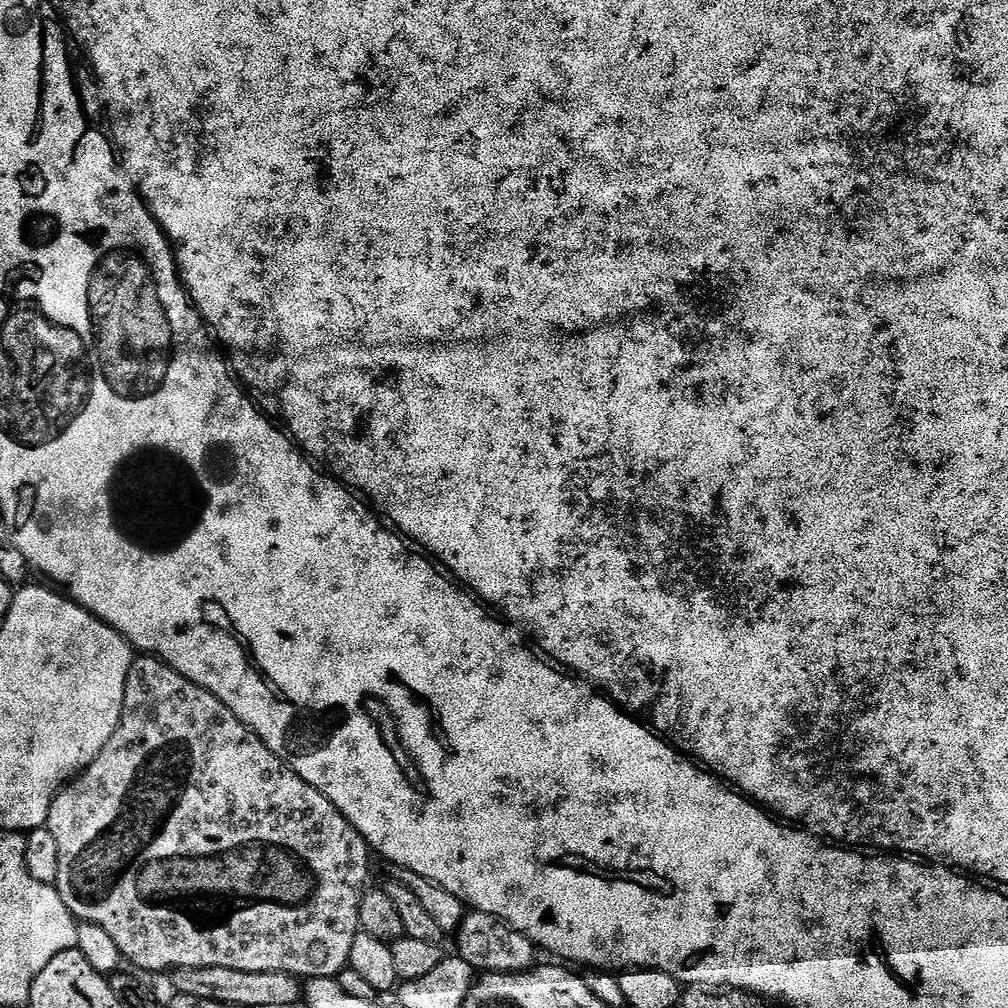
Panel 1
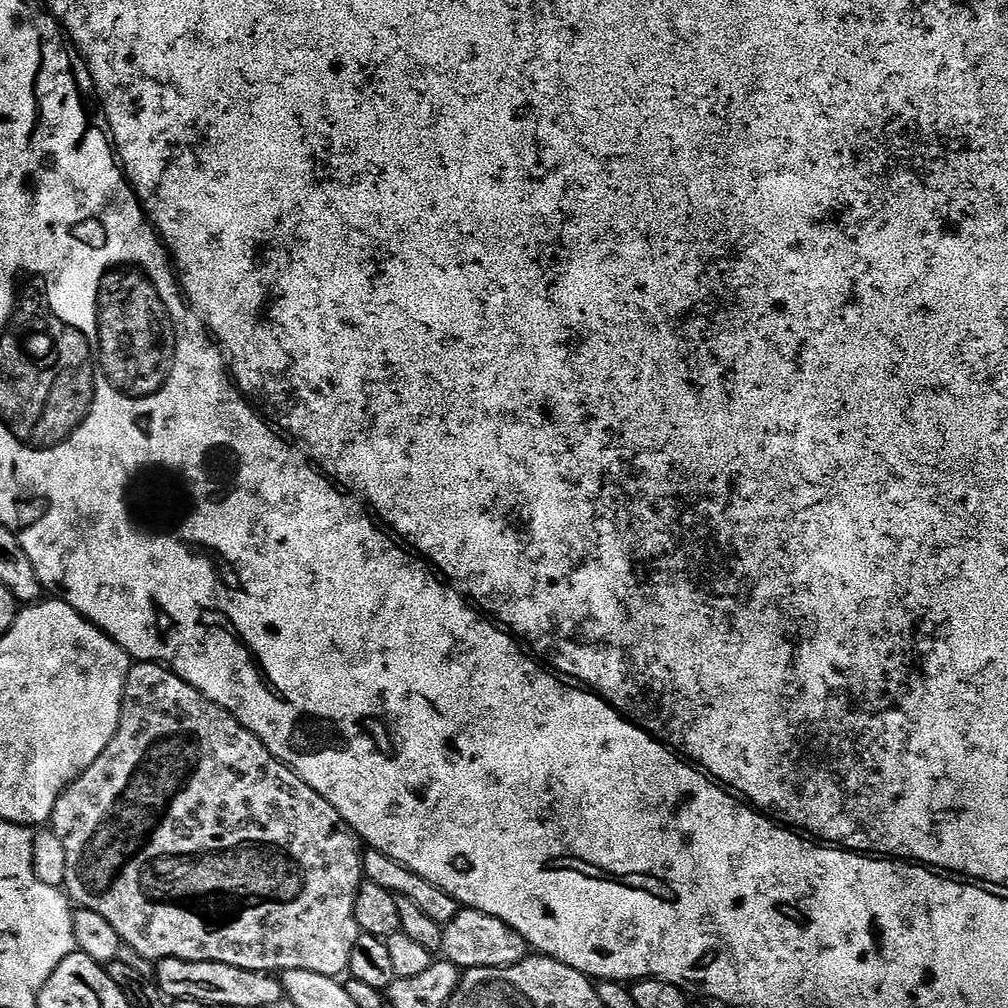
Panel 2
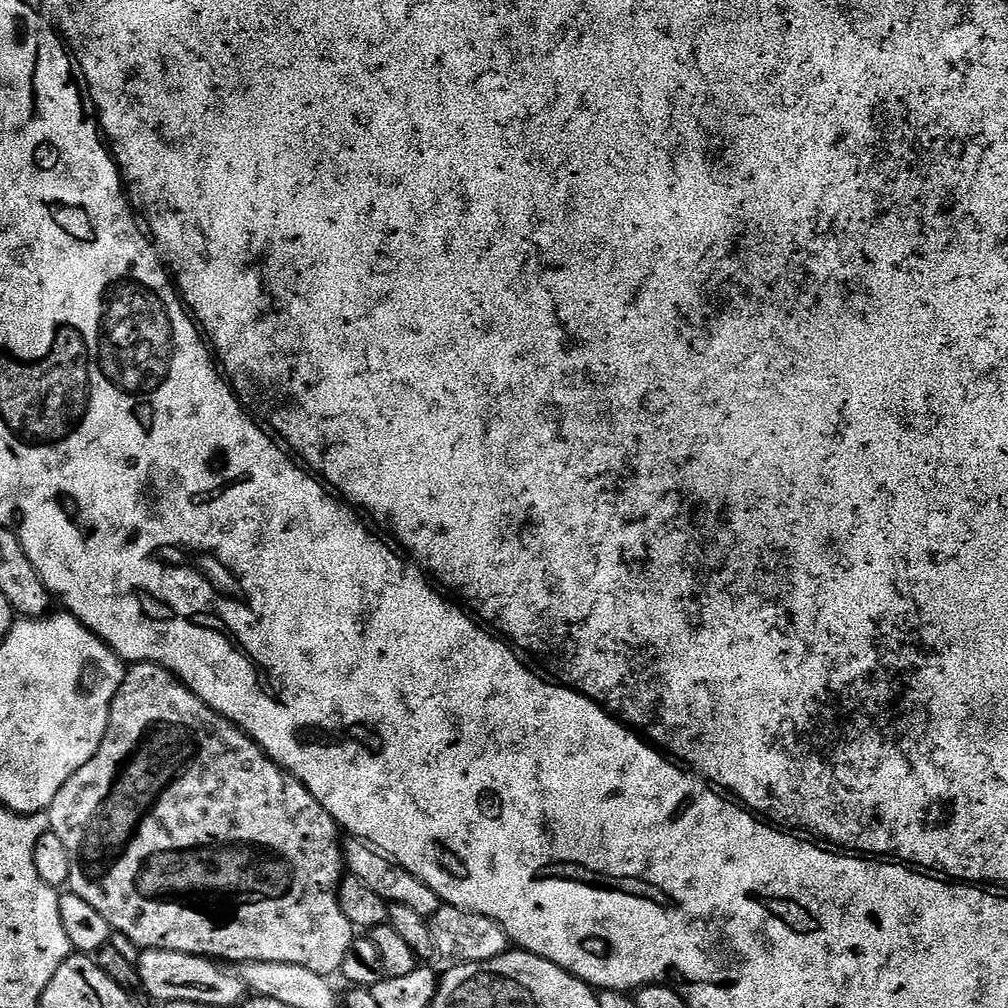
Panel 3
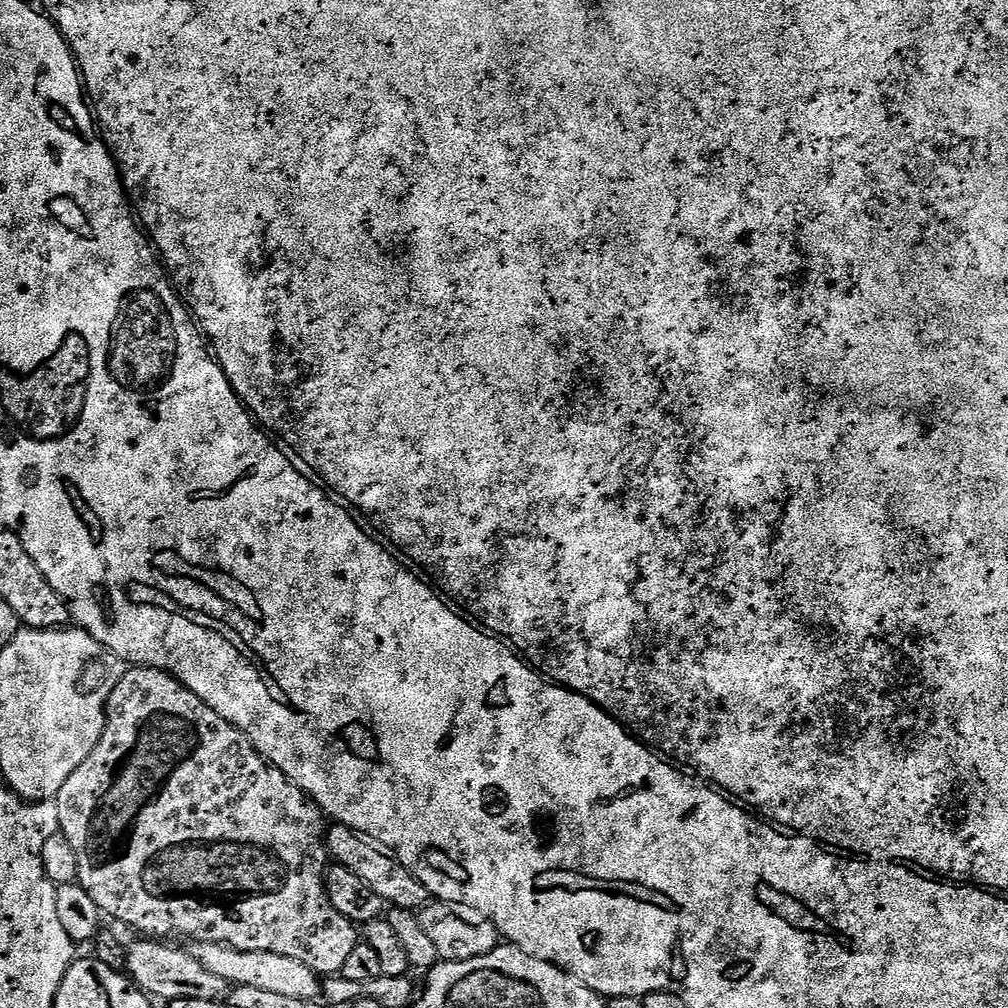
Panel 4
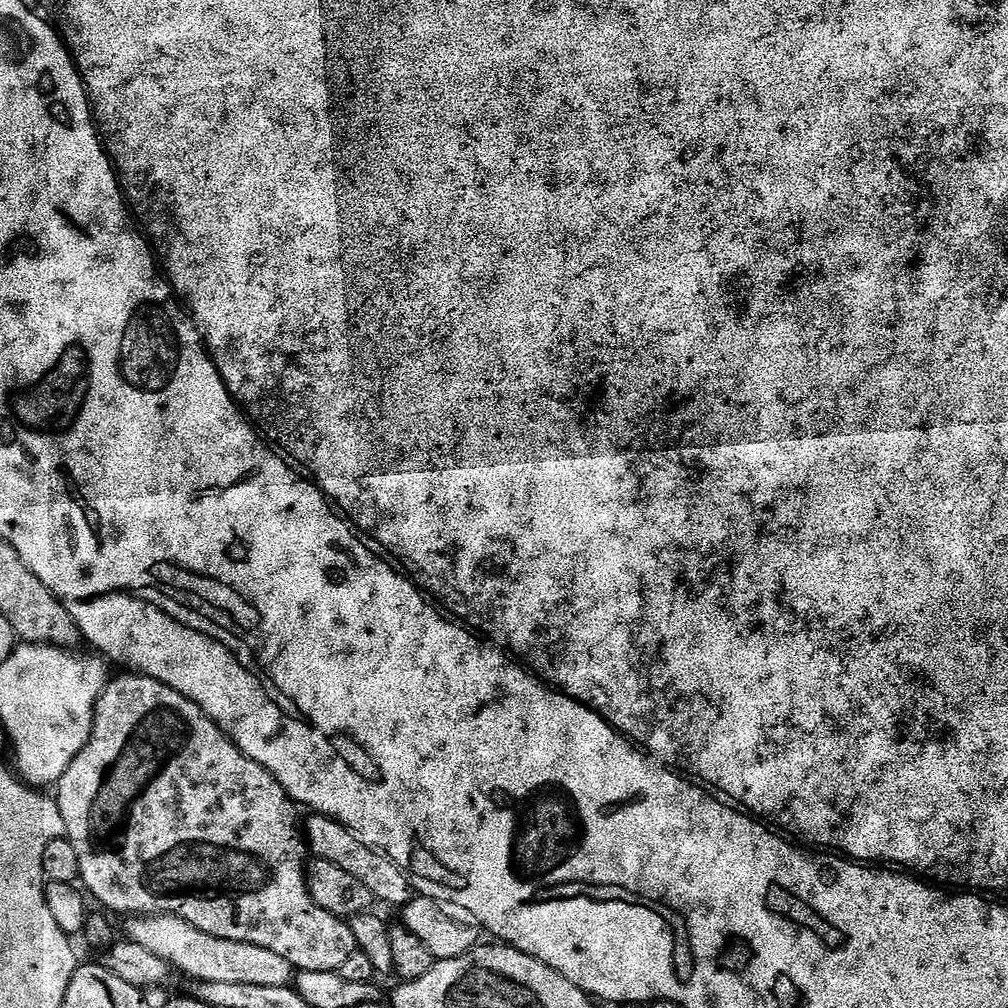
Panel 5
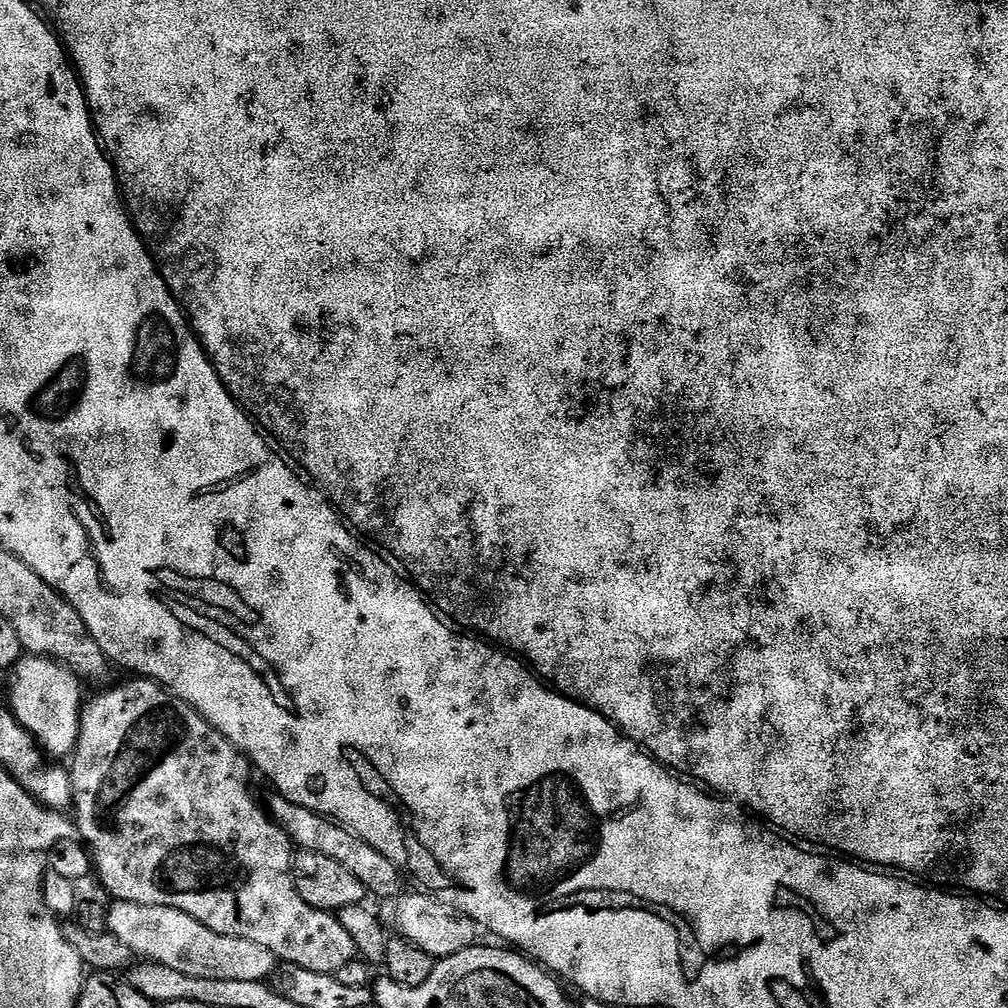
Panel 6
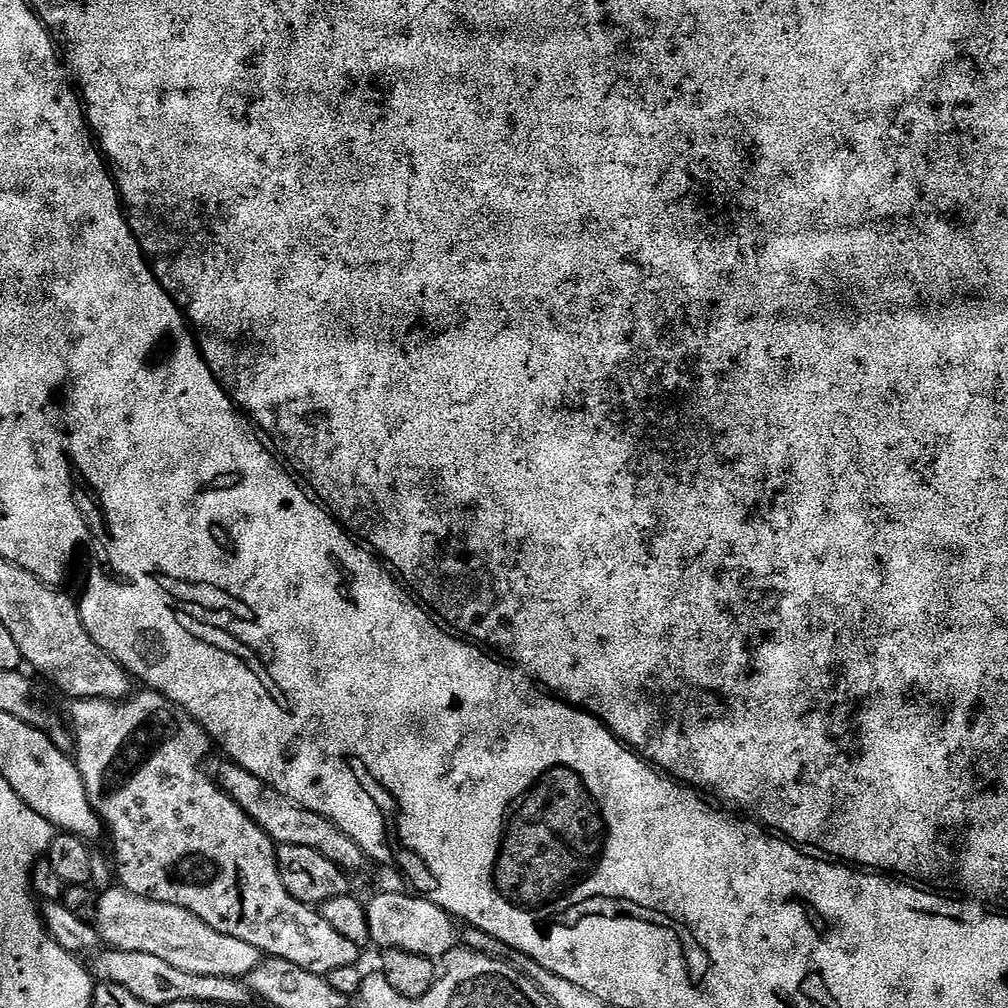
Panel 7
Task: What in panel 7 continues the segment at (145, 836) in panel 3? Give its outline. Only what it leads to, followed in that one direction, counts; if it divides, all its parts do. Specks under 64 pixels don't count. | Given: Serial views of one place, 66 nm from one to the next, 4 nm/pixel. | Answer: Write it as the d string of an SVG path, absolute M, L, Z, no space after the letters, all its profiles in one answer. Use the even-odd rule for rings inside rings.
M151 690L140 691L129 696L127 700L72 700L70 704L72 706L70 728L74 733L76 768L84 779L90 806L100 817L100 823L106 832L112 835L112 860L116 863L116 876L120 879L117 880L119 887L124 888L130 894L138 894L154 902L182 906L190 910L190 914L202 918L206 926L214 926L218 934L226 934L230 938L250 942L250 946L257 948L265 957L277 956L286 962L294 962L294 966L302 966L302 970L319 976L328 977L342 966L359 965L360 956L362 956L361 948L354 942L350 942L350 938L342 938L342 934L338 934L338 930L334 930L334 926L330 926L330 922L326 922L326 918L322 918L315 907L298 902L288 893L286 886L282 886L282 878L278 874L276 861L277 844L264 833L262 826L258 826L258 822L254 822L254 818L250 818L250 814L246 814L246 810L242 810L242 806L238 806L238 802L234 802L220 789L219 784L209 773L207 776L200 769L200 760L206 759L208 751L214 748L214 741L206 729L189 712L179 708L172 700L167 700L162 693Z

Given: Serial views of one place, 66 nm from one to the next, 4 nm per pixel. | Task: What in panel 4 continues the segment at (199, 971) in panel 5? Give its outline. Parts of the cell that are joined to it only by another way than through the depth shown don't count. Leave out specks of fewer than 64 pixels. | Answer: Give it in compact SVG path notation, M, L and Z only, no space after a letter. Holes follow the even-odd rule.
M199 942L191 945L190 953L210 974L222 978L229 986L255 986L257 990L267 990L273 994L282 994L285 998L302 1000L316 1000L322 992L322 984L317 973L302 966L302 962L294 962L294 958L286 958L282 954L247 952L234 950L229 944L201 944Z

